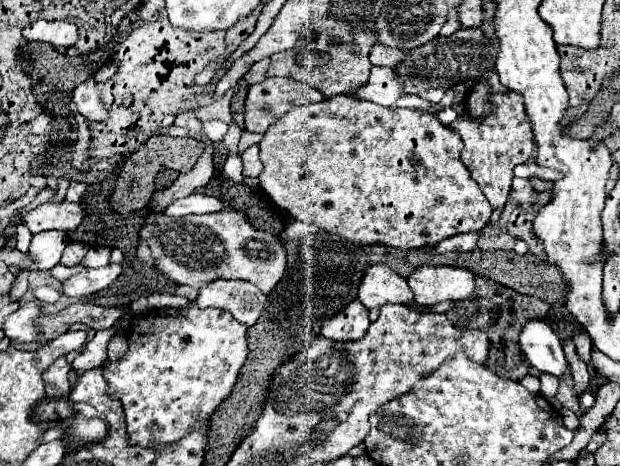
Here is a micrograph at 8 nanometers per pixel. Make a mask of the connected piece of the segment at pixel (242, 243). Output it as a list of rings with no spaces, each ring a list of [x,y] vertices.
[[[237,210],[179,218],[157,212],[155,224],[145,224],[139,234],[151,248],[155,268],[175,284],[187,284],[191,288],[201,286],[201,282],[211,282],[213,278],[227,278],[249,280],[257,284],[261,292],[269,294],[287,266],[287,254],[281,240],[253,228]]]

